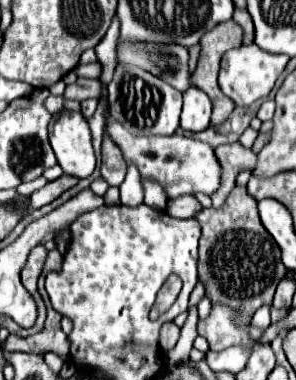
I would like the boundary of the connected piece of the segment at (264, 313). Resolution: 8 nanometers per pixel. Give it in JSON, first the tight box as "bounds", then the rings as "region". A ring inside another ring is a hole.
{"bounds":[250,306,270,328],"region":[[[270,306],[258,308],[258,312],[252,316],[250,326],[254,326],[254,328],[266,328],[266,326],[270,326]]]}

